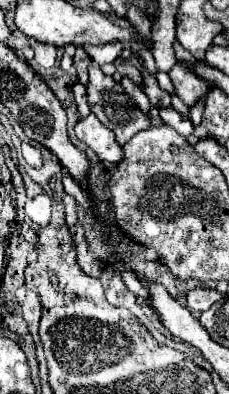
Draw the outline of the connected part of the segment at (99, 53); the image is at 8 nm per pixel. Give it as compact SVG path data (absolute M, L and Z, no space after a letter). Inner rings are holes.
M109 42L109 44L101 44L101 46L83 46L83 48L95 64L103 66L103 64L113 64L125 46L121 42Z

